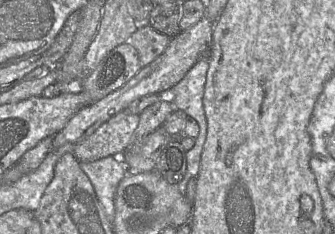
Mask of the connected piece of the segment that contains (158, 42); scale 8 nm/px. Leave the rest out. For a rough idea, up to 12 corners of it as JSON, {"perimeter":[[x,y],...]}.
{"perimeter":[[147,25],[132,33],[141,67],[166,50],[169,36]]}

